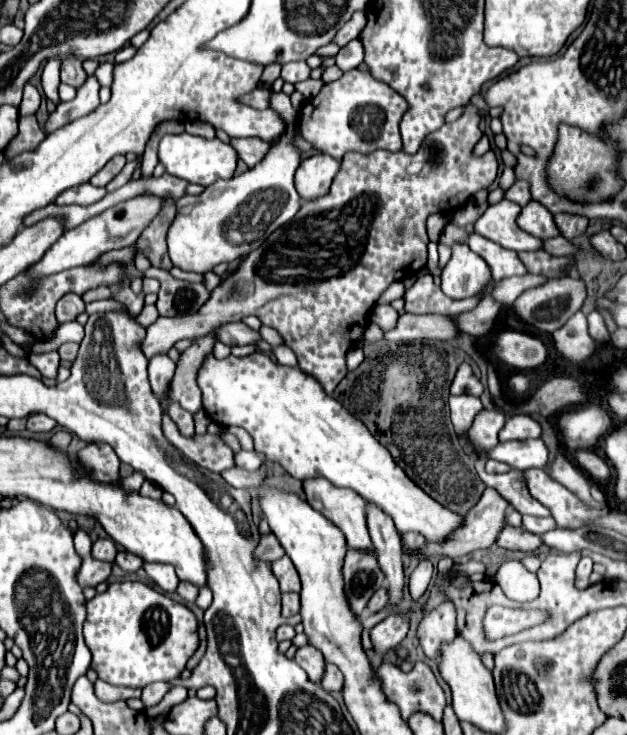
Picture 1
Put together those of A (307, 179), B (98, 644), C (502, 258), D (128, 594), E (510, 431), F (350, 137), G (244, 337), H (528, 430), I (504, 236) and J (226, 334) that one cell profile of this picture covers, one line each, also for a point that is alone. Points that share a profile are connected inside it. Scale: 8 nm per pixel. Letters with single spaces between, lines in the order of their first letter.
A
B D
C
E H
F
G J
I

